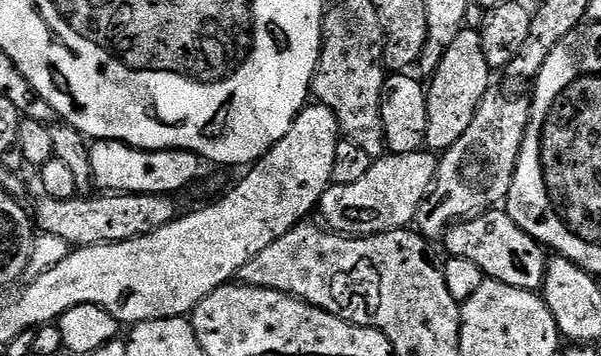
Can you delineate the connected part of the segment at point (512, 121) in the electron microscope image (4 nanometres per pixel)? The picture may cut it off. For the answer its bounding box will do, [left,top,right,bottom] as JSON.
[413,91,532,239]

